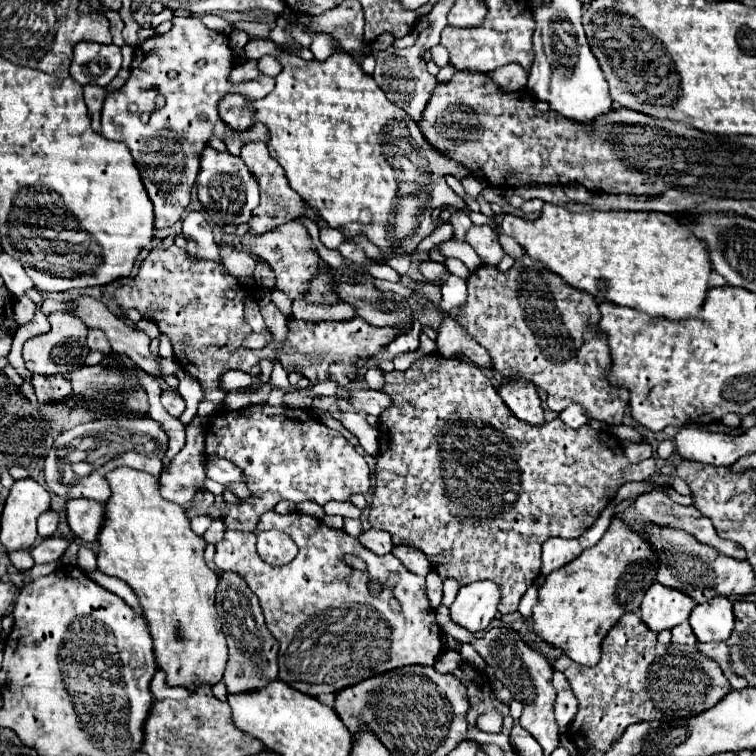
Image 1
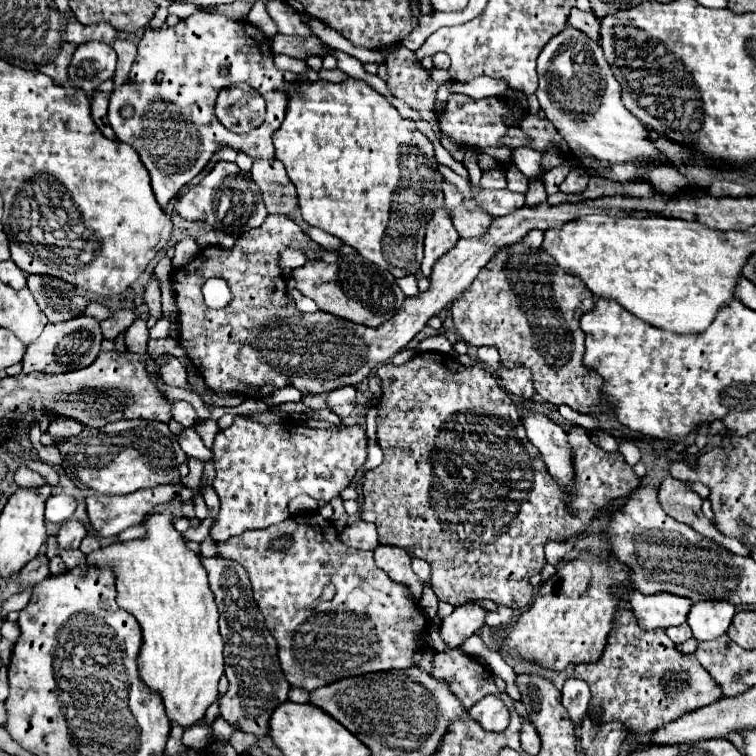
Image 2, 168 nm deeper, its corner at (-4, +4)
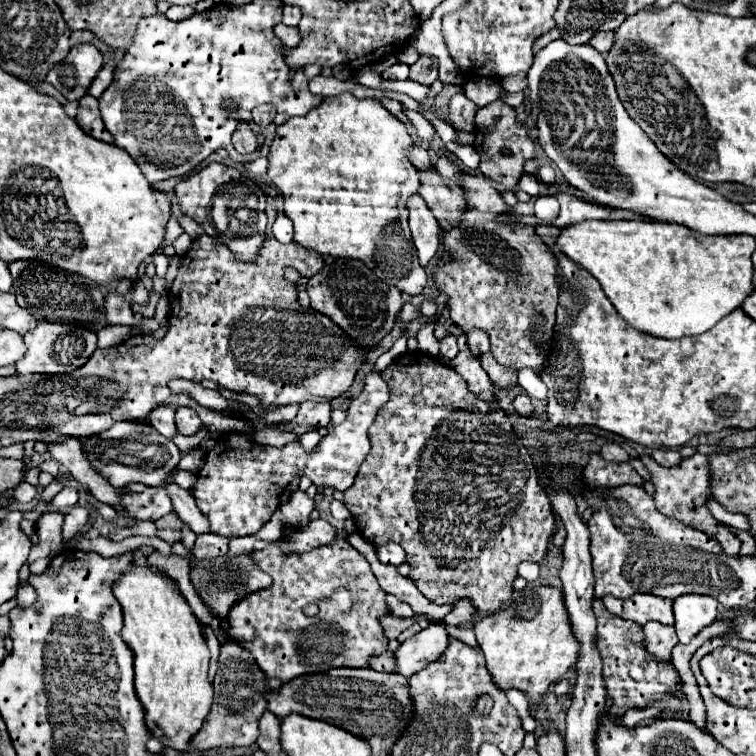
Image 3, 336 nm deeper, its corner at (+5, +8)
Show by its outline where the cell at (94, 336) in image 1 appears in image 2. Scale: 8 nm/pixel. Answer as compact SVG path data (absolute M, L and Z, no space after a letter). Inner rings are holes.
M124 309L114 311L108 319L100 321L104 339L114 339L114 337L118 337L122 331L126 331L126 329L134 323L134 319L136 319L134 311L124 311Z

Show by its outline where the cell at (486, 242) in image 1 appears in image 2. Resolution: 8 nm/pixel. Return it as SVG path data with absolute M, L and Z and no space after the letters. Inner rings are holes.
M460 205L448 207L446 211L450 211L450 219L460 237L478 237L488 231L492 221L492 217L484 209L466 209L464 205Z

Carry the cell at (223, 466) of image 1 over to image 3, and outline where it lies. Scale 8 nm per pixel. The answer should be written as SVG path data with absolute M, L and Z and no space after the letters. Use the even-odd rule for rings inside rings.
M157 407L151 411L151 415L147 417L149 423L153 423L153 427L165 435L167 439L173 439L175 435L179 435L177 425L175 425L175 409L169 407Z

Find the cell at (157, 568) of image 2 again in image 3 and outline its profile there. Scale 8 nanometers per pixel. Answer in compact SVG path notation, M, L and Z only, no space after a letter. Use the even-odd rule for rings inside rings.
M133 565L127 569L125 575L113 583L113 595L123 607L125 625L121 637L135 657L135 691L145 707L145 723L155 737L161 737L165 747L187 751L187 741L201 729L201 723L209 713L209 703L213 703L213 687L207 679L209 647L205 643L201 623L181 593L179 583L147 565Z

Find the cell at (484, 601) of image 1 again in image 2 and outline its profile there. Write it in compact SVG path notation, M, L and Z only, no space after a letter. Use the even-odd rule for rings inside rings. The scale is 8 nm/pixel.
M466 603L462 607L456 607L454 613L446 619L442 619L440 625L440 637L448 649L460 647L470 635L474 635L484 625L486 609Z

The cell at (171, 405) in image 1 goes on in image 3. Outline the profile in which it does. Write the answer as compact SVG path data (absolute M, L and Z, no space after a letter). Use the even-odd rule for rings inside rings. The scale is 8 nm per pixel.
M179 407L177 409L177 415L175 415L175 423L177 423L177 429L183 433L183 435L193 435L195 431L201 429L201 419L197 417L197 413L189 407Z

